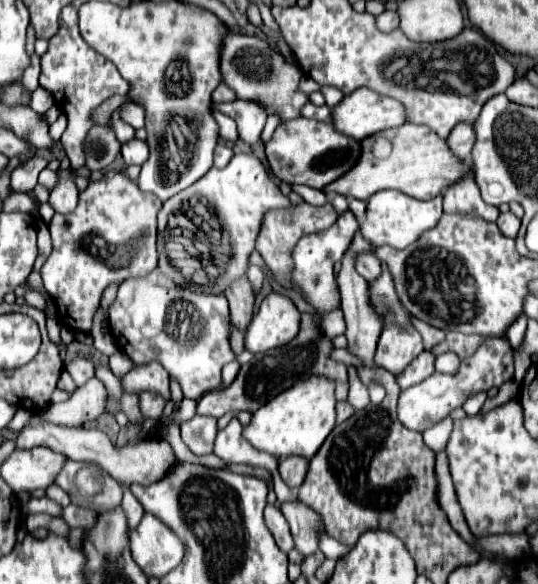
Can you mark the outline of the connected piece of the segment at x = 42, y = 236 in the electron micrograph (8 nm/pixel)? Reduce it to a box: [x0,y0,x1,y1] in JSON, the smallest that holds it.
[35,222,52,270]

